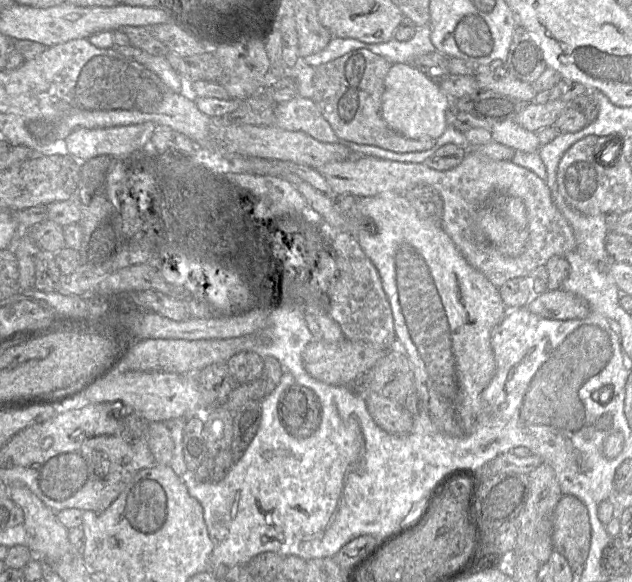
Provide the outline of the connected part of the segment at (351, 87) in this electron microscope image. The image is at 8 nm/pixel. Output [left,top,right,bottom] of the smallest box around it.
[313,49,436,152]

